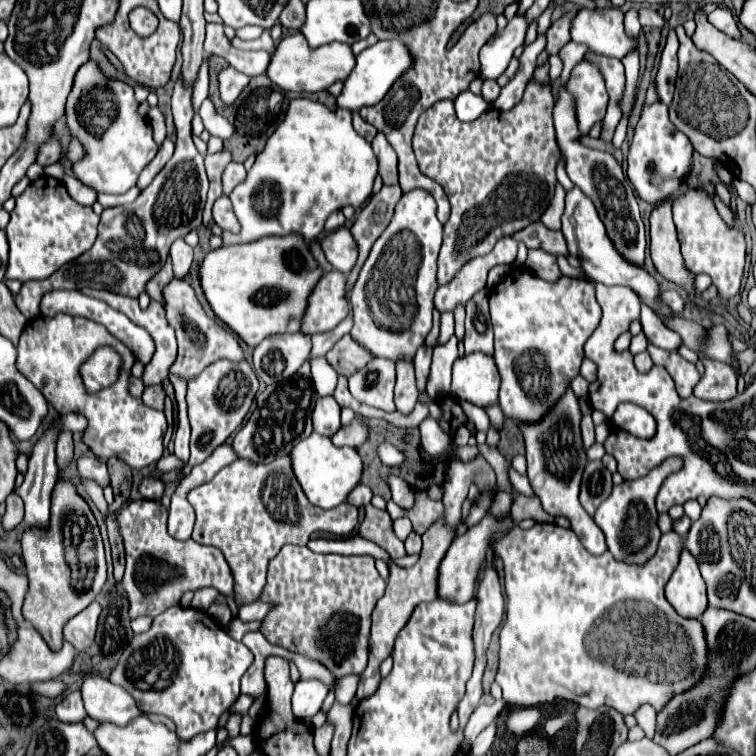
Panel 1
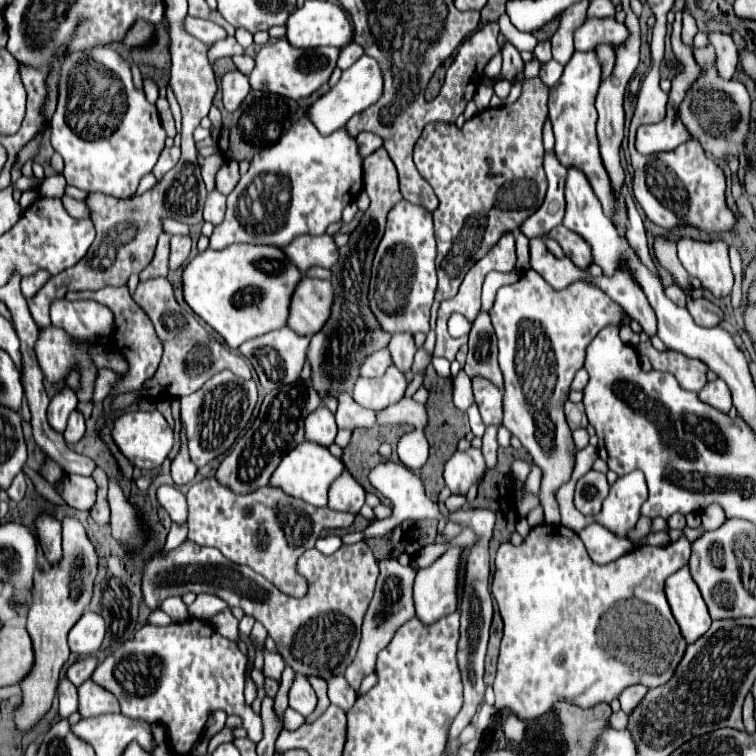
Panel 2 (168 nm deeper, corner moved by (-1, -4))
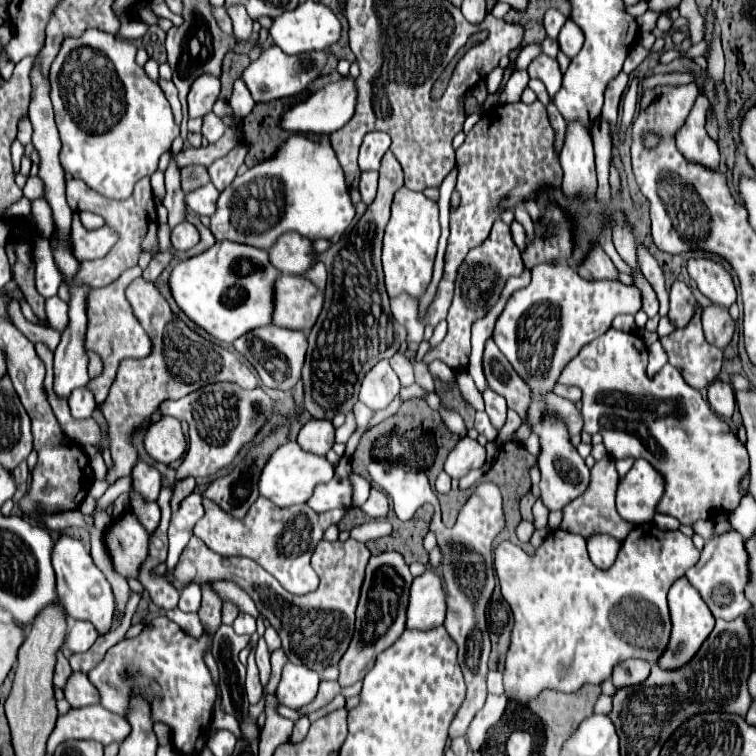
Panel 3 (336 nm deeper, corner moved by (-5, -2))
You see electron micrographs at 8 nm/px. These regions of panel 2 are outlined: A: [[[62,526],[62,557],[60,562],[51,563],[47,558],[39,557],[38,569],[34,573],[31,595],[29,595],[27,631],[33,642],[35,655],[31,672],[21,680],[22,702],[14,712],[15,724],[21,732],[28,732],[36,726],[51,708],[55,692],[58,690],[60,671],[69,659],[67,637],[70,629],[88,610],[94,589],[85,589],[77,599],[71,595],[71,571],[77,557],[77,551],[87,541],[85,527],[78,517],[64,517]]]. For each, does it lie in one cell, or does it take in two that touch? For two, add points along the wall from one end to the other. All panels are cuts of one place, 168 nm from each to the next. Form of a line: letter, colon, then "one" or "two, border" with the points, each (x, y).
A: one

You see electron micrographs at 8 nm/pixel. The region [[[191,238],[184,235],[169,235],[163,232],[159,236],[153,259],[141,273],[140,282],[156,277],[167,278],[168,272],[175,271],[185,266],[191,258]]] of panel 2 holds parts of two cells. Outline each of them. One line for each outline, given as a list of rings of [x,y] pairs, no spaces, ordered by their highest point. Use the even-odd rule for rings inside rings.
[[[166,232],[159,236],[158,245],[151,263],[139,273],[140,282],[156,277],[167,278],[167,274],[170,271],[170,239],[171,235]]]
[[[173,235],[170,239],[170,262],[169,268],[175,271],[185,266],[191,258],[191,238],[184,235]]]

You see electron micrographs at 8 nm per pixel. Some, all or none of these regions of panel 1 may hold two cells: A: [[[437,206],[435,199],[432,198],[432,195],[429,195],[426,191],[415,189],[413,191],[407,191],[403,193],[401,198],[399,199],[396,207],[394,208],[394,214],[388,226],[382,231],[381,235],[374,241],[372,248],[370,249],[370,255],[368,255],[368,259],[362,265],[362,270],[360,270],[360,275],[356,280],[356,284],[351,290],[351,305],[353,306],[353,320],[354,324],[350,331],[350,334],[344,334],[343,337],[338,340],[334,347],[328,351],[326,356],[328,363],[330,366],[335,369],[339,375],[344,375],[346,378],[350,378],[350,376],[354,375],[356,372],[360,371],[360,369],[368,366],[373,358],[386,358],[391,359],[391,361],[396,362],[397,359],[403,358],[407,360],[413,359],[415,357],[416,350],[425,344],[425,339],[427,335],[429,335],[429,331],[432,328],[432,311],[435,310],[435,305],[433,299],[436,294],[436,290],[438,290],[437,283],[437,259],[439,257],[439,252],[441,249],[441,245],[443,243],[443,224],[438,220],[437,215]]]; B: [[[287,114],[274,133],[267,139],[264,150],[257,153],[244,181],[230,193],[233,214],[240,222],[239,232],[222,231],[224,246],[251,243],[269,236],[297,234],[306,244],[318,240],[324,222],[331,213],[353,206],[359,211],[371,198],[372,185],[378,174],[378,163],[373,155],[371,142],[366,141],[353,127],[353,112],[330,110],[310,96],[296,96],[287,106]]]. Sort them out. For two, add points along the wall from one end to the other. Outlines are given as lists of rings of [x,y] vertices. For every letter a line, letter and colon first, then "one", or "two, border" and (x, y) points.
A: two, border (350, 333), (362, 345), (373, 357)
B: one

